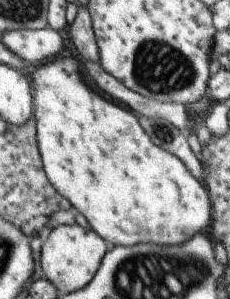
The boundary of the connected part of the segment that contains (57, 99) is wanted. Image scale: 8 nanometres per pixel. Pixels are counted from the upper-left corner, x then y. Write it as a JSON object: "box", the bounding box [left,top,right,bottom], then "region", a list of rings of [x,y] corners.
{"box":[31,54,211,246],"region":[[[60,54],[36,65],[31,75],[36,141],[42,169],[52,190],[84,217],[98,237],[113,246],[135,243],[177,245],[195,233],[208,232],[211,203],[203,184],[193,178],[177,157],[157,149],[157,145],[149,141],[133,113],[89,89],[79,75],[77,62],[79,59]]]}

